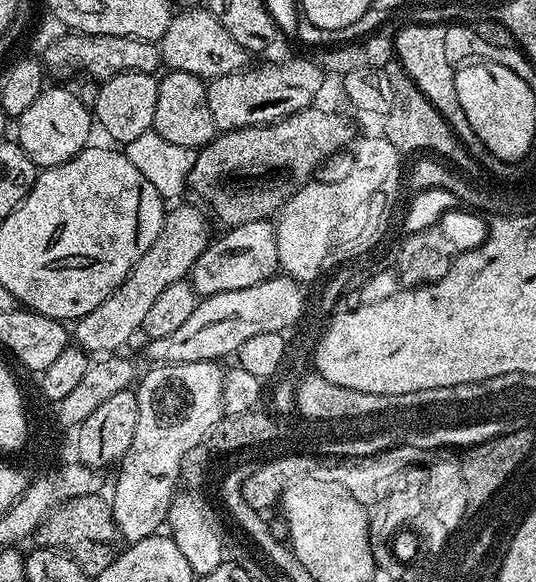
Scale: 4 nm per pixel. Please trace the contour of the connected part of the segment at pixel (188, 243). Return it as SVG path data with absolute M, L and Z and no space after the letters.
M178 206L174 210L169 209L154 246L150 246L150 250L138 258L132 273L125 278L120 289L110 294L110 298L106 298L98 310L90 310L90 314L75 321L75 343L89 354L112 354L123 349L120 347L135 332L139 333L143 329L146 314L150 306L154 306L158 294L162 294L166 286L174 286L174 282L185 279L191 273L192 263L207 250L209 243L208 224L198 207Z

